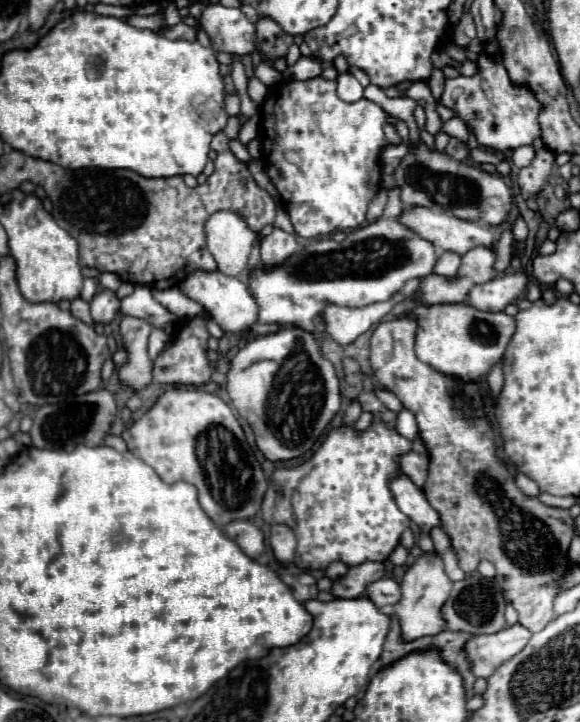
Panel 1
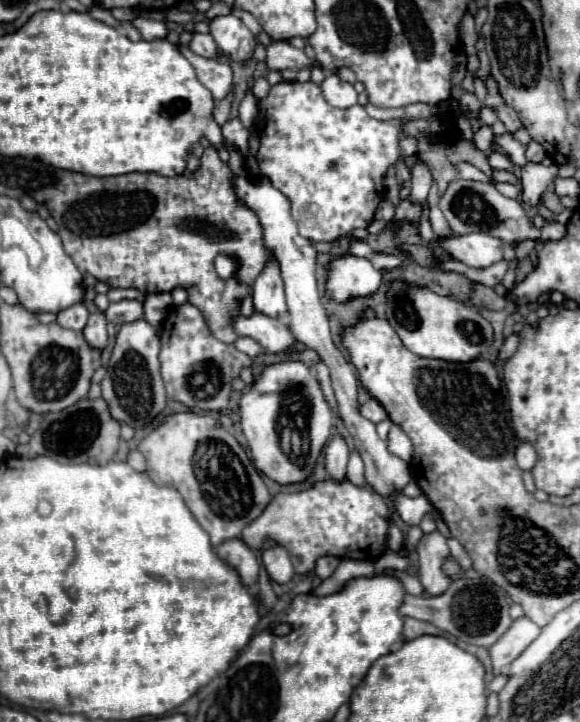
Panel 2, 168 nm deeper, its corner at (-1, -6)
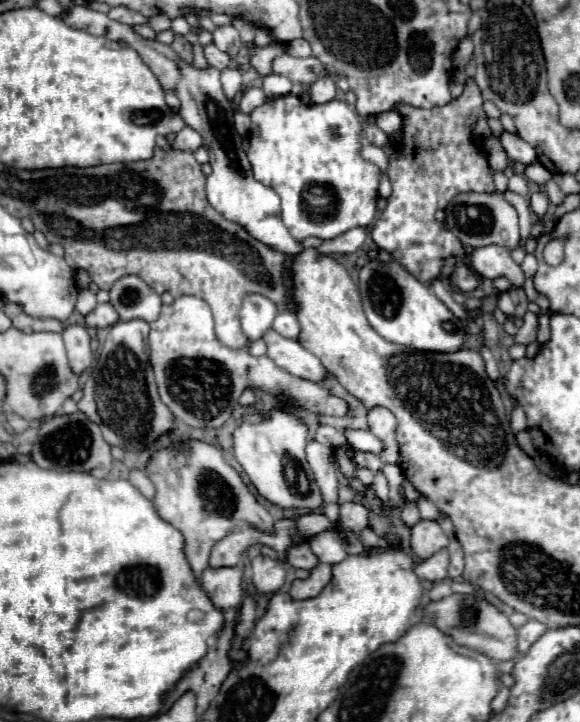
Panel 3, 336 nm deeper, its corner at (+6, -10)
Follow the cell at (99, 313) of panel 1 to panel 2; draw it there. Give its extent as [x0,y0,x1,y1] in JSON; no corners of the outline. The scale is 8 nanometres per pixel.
[83,312,107,350]

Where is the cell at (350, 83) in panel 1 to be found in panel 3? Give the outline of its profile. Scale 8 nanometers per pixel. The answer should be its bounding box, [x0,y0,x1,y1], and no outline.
[310,76,336,104]

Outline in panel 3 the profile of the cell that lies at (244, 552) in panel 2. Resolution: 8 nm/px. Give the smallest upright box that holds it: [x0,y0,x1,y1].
[202,566,244,610]

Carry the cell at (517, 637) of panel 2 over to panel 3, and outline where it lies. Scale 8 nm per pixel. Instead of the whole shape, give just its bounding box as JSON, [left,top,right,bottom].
[516,620,546,654]

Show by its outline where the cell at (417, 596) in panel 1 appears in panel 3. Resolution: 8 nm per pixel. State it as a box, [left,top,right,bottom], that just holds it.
[410,520,448,560]

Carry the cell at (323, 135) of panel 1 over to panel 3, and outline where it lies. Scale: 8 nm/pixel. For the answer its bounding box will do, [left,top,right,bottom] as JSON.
[250,94,382,240]

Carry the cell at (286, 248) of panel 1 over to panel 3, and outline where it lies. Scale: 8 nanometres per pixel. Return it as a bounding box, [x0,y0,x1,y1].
[240,294,278,340]

